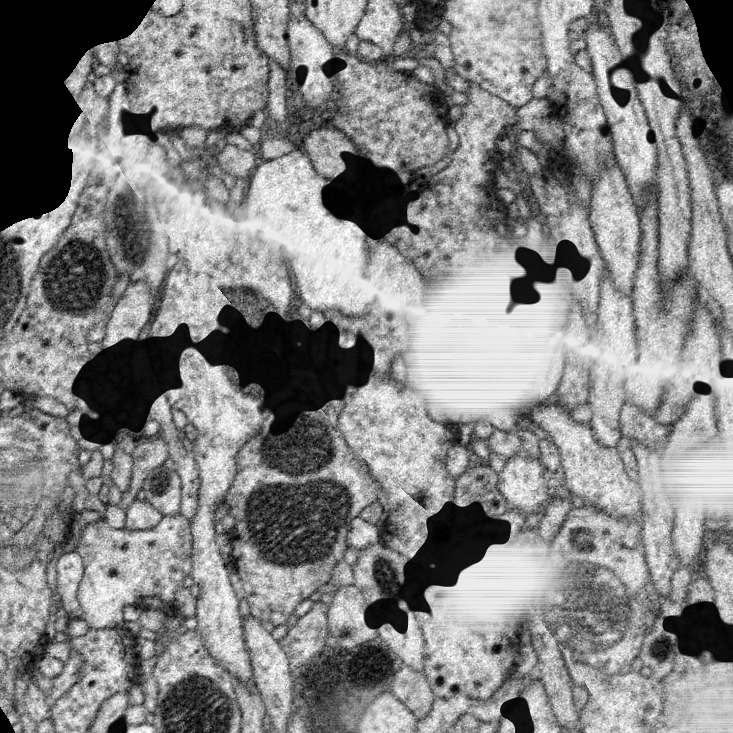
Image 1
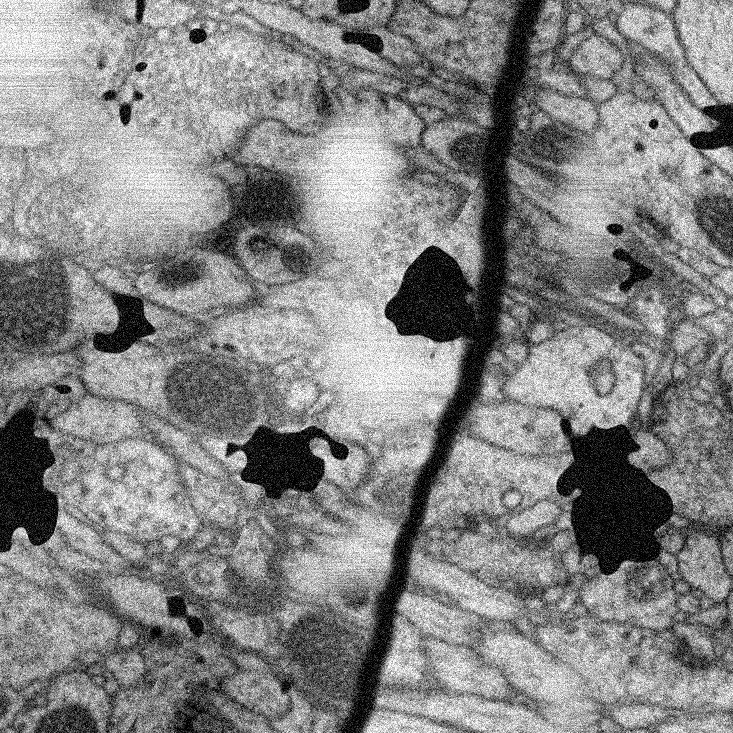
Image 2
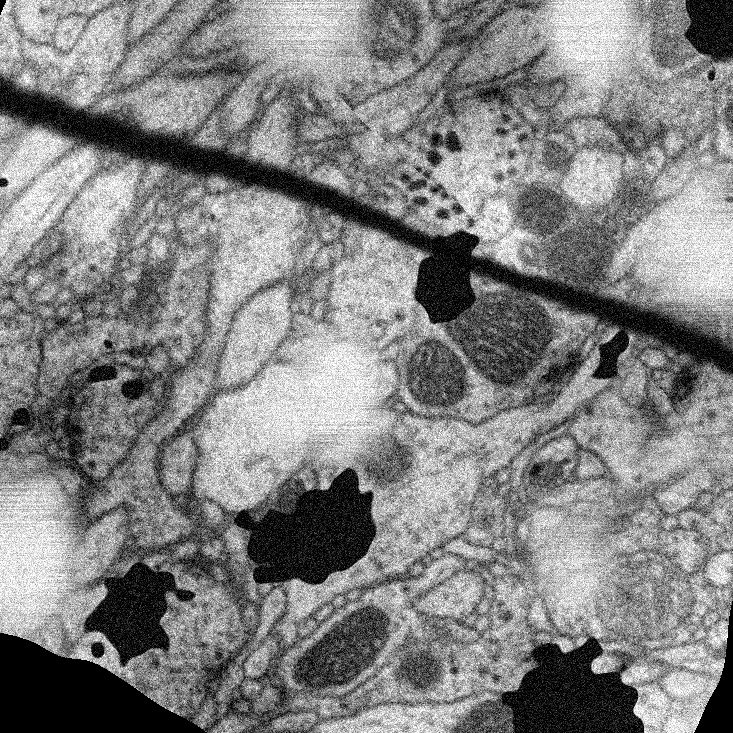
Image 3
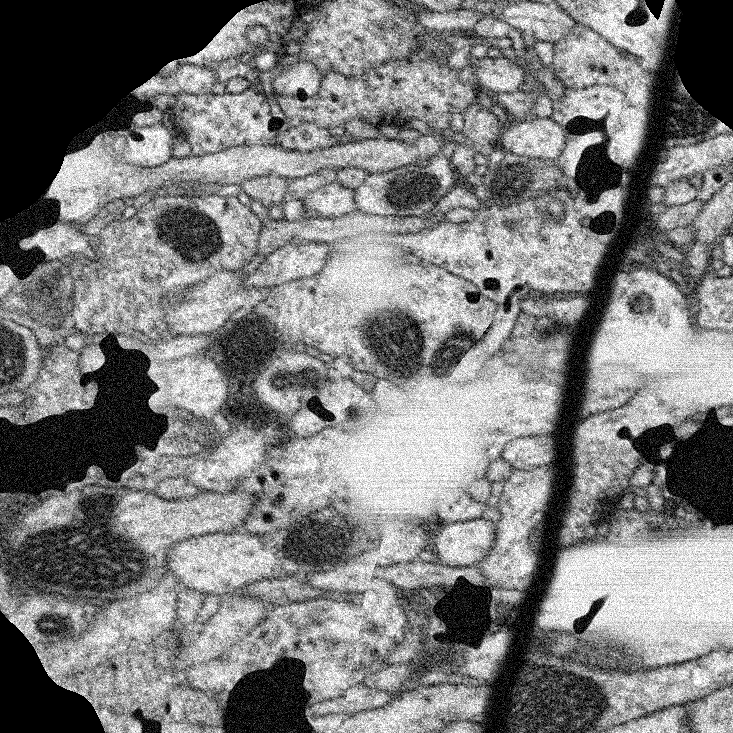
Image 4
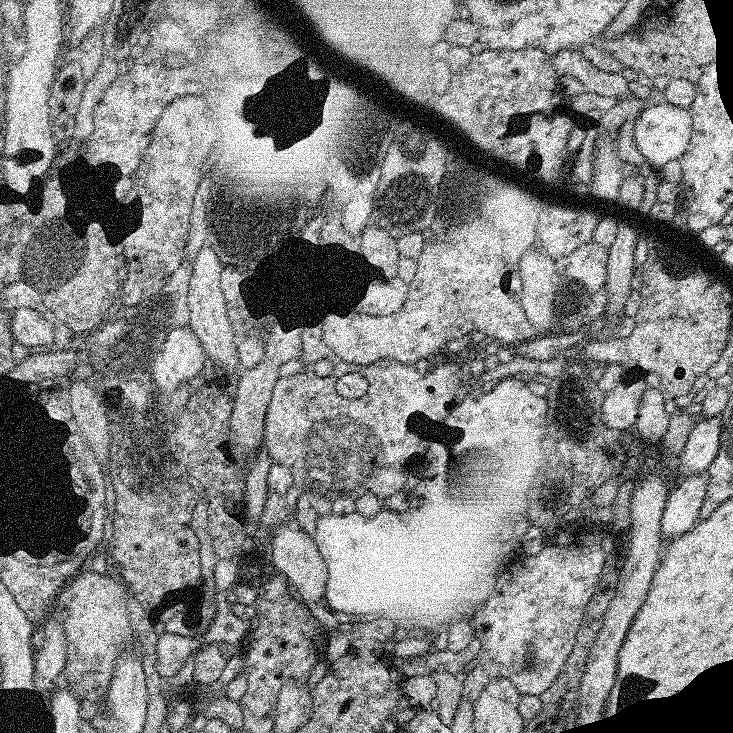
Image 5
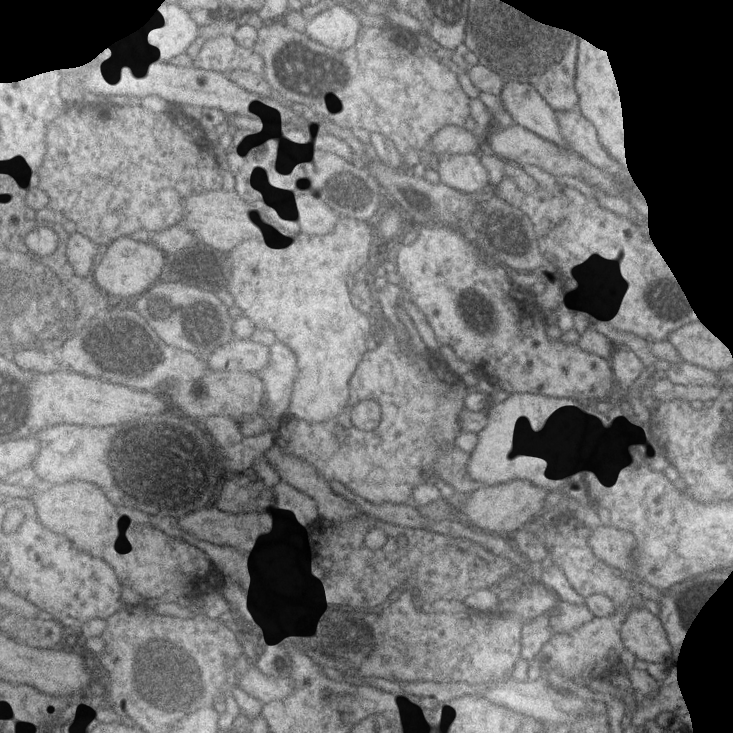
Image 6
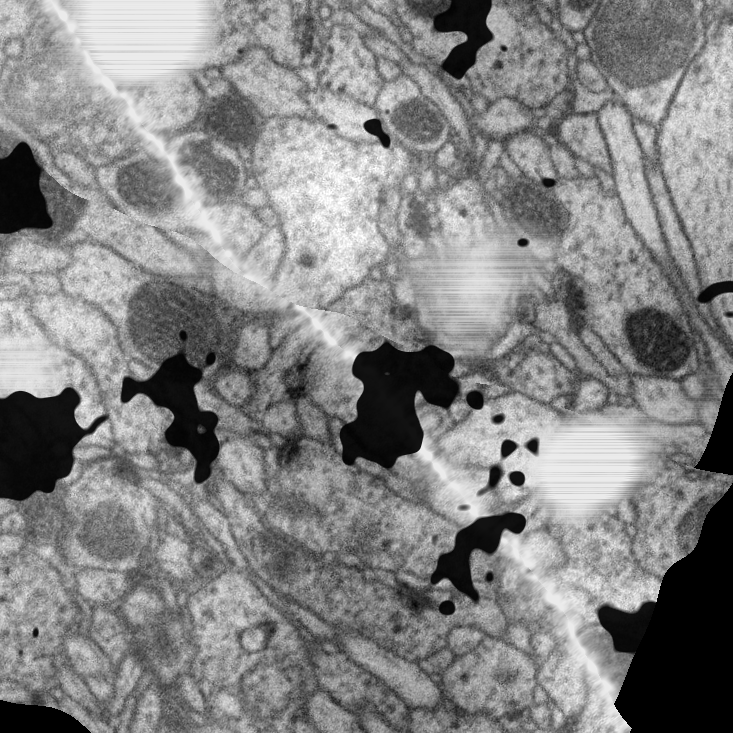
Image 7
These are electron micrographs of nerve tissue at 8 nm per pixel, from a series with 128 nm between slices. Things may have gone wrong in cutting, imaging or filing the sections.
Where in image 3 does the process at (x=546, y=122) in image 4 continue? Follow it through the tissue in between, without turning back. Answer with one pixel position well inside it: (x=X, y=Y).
(x=459, y=596)

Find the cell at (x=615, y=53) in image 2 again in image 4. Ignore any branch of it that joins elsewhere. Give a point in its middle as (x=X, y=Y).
(x=505, y=74)

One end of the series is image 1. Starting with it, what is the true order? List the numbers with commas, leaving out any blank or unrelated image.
1, 3, 4, 2, 7, 6, 5

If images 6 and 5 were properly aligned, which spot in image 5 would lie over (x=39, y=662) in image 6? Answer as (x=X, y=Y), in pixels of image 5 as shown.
(x=32, y=123)

